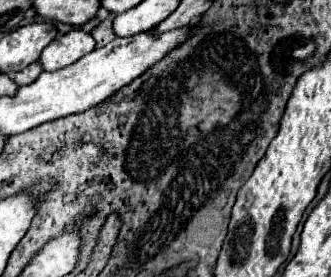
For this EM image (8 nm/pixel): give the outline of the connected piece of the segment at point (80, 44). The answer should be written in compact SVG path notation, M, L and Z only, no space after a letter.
M70 30L68 34L56 36L54 42L50 42L42 50L40 64L44 66L44 70L54 72L54 70L60 70L60 68L74 64L76 60L80 60L82 56L92 52L94 46L96 46L96 42L88 32Z

